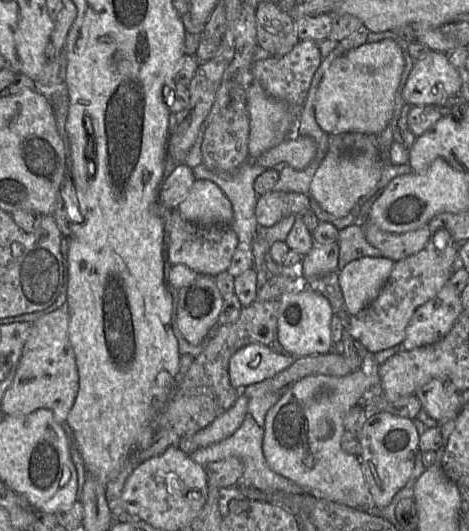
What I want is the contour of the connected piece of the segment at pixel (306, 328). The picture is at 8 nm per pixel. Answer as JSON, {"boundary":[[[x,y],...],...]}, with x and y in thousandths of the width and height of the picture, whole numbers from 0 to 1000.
{"boundary":[[[629,537],[597,559],[593,640],[623,672],[697,667],[710,659],[706,633],[710,593],[701,565],[687,554],[650,537]]]}

